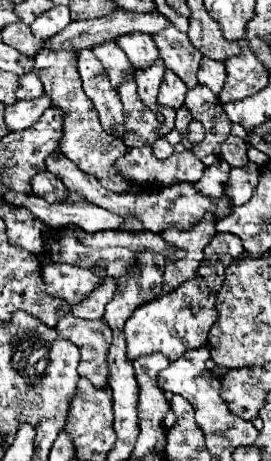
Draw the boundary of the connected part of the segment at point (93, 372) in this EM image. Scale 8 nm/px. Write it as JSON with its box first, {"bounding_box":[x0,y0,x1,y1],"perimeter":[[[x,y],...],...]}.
{"bounding_box":[56,314,112,388],"perimeter":[[[66,314],[58,320],[56,332],[74,342],[80,350],[78,374],[88,378],[96,388],[108,386],[108,346],[112,342],[112,330],[108,330],[106,322],[80,320],[72,314]]]}

